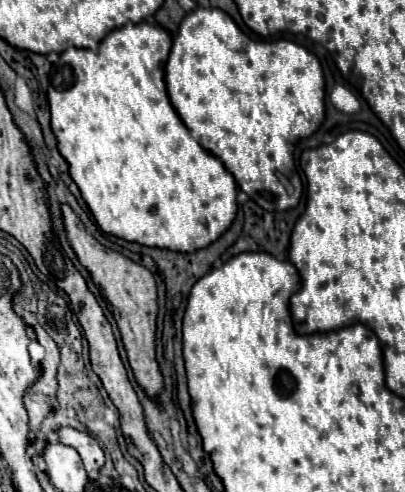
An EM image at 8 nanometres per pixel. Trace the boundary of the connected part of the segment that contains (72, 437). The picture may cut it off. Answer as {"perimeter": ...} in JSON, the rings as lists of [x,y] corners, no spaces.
{"perimeter":[[[58,428],[56,434],[62,444],[72,446],[80,454],[86,470],[98,470],[104,464],[104,452],[88,432],[80,432],[74,428]]]}

